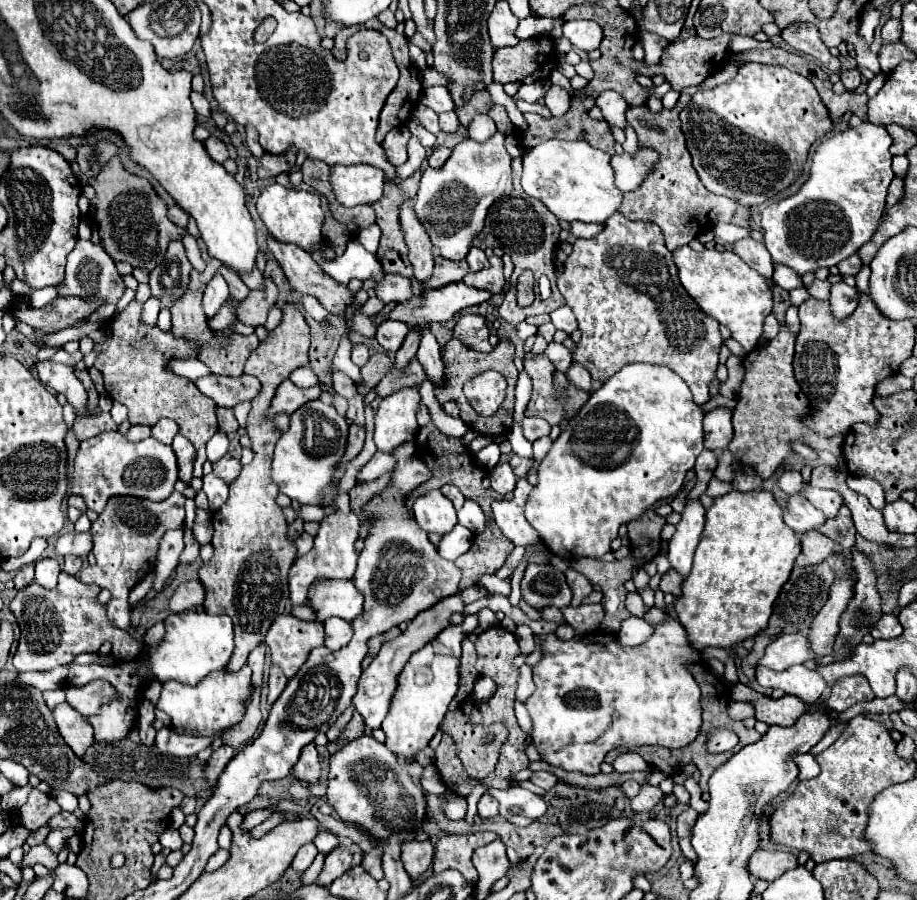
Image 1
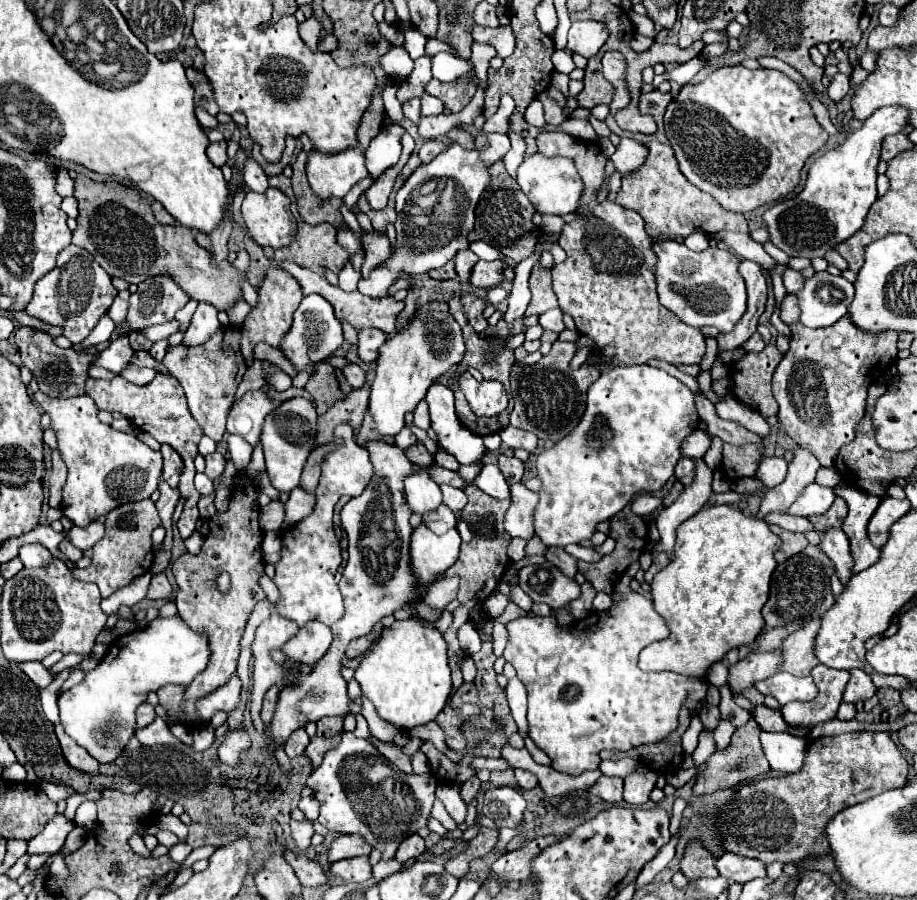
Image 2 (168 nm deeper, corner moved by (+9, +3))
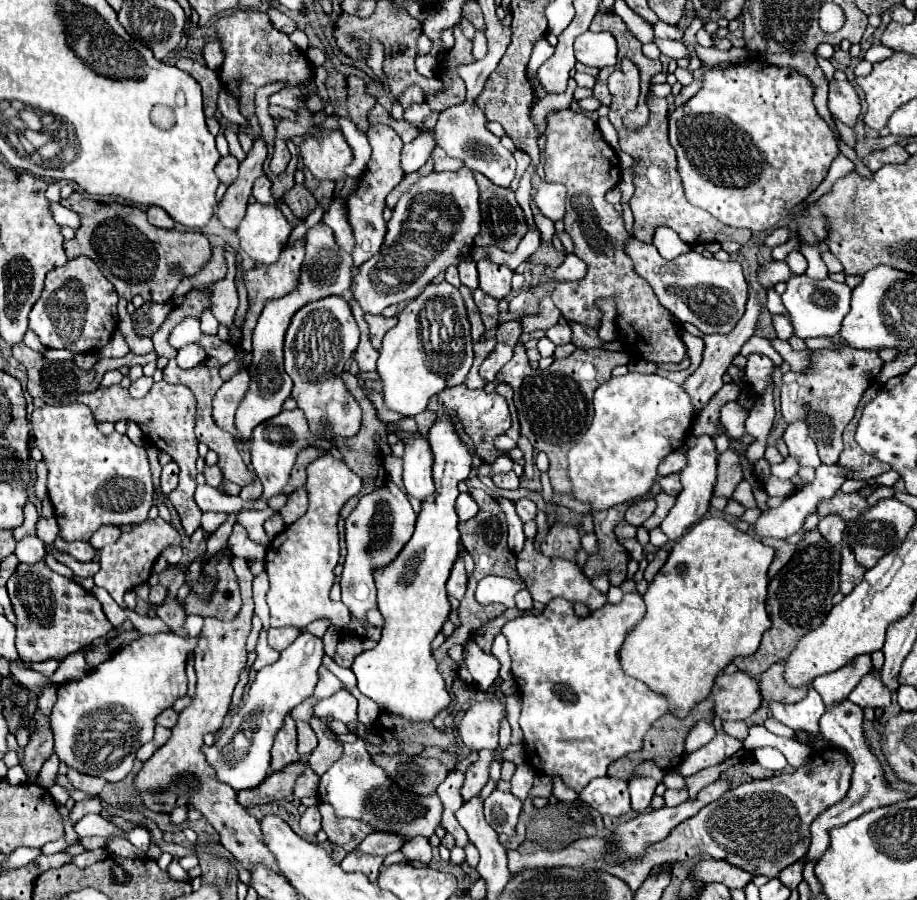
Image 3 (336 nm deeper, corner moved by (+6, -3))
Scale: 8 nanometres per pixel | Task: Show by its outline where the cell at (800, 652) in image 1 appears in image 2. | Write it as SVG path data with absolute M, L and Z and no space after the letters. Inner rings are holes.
M764 652L764 654L748 654L744 660L738 660L728 668L728 688L732 694L742 694L752 688L756 682L770 678L778 672L780 652Z

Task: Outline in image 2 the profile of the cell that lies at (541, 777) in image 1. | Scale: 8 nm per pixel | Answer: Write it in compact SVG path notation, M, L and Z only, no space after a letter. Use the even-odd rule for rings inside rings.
M514 770L516 772L516 782L518 782L518 786L520 788L524 788L524 790L532 790L532 788L536 788L538 786L538 780L536 780L536 776L532 774L532 772L528 772L528 770Z

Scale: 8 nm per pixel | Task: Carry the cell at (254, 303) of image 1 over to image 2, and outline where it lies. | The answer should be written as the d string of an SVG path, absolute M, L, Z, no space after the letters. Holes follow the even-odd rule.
M76 176L74 178L74 198L78 200L80 216L78 216L78 228L72 232L72 244L86 248L96 262L114 278L122 278L128 284L140 284L144 278L152 278L154 274L170 274L180 288L192 296L198 302L208 302L216 306L220 312L228 310L238 298L240 298L240 282L246 278L242 272L232 268L228 260L222 264L214 264L212 256L208 250L200 248L194 240L194 230L184 230L184 226L174 224L174 226L164 226L154 220L154 214L150 210L150 202L144 200L138 190L120 186L118 182L92 182L86 176Z

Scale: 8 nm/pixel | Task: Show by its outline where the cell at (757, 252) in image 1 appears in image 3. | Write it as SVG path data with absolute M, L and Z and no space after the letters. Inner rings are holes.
M749 290L749 300L747 300L747 310L743 314L743 318L737 322L737 326L729 332L729 334L711 334L711 336L703 336L705 340L705 352L703 352L703 364L699 366L699 370L695 374L691 374L687 378L687 382L683 384L683 388L687 390L687 394L691 396L691 402L695 404L695 412L699 408L703 408L703 404L707 404L707 400L723 386L723 374L727 372L727 368L731 366L733 358L741 352L743 344L755 334L755 324L761 312L761 304L757 298L755 290Z

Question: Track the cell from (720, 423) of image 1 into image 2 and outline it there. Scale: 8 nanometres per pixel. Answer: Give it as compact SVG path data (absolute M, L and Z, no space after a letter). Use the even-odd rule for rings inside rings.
M694 430L688 438L684 438L684 446L680 446L680 454L692 460L698 460L706 454L710 446L710 434L702 430Z

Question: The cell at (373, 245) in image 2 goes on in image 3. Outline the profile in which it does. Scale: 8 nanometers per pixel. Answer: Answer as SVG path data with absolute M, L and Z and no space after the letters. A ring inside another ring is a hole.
M375 124L375 126L371 126L371 132L367 132L367 138L369 138L369 144L373 148L373 154L371 154L367 170L361 178L359 188L347 200L347 216L349 216L353 232L355 232L355 252L353 252L355 266L361 266L363 262L367 262L373 254L377 254L381 250L381 244L383 244L385 234L387 234L387 224L383 220L385 198L405 176L403 168L401 168L403 140L399 134L391 126Z

